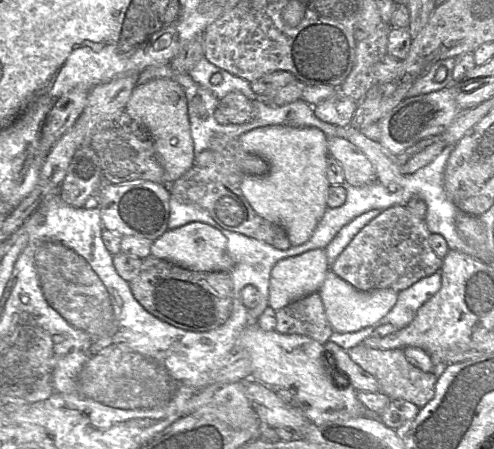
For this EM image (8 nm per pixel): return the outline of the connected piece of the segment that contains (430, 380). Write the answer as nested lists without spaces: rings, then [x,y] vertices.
[[[360,343],[346,351],[357,365],[376,378],[380,391],[392,400],[405,400],[422,408],[434,397],[438,373],[424,372],[413,366],[402,349],[374,349]]]

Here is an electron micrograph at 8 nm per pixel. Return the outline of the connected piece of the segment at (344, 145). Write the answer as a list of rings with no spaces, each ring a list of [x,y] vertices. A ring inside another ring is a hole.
[[[327,138],[329,157],[336,159],[342,166],[346,185],[363,186],[377,180],[376,172],[362,151],[349,141]]]

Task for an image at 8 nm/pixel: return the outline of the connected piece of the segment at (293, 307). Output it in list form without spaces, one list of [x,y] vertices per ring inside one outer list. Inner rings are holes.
[[[319,292],[311,293],[277,310],[276,320],[276,332],[304,335],[323,345],[334,332]]]

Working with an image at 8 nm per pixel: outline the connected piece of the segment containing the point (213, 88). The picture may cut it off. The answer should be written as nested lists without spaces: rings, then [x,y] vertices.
[[[202,58],[188,75],[200,87],[211,91],[219,100],[231,92],[240,93],[249,100],[258,99],[248,81],[215,67],[205,58]]]

